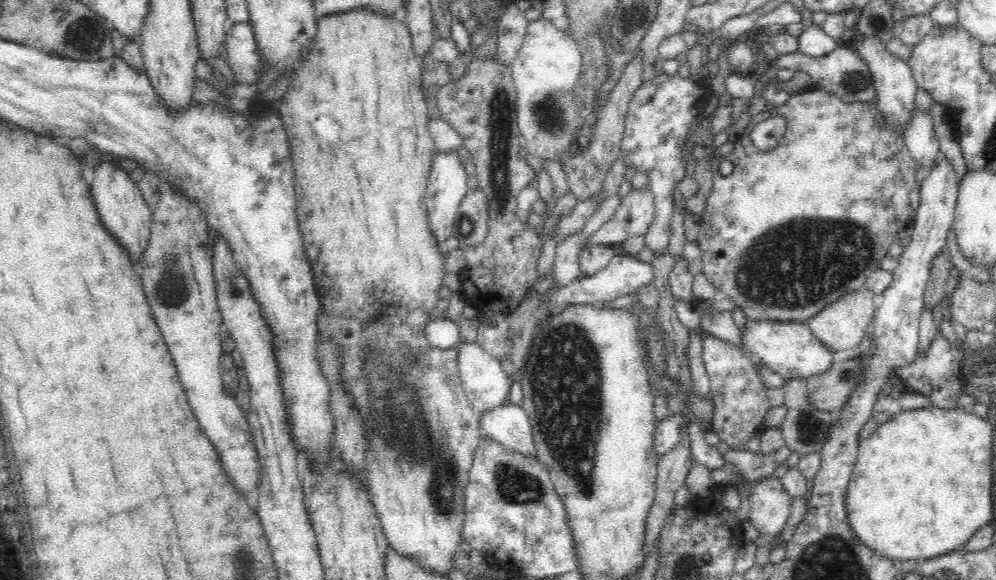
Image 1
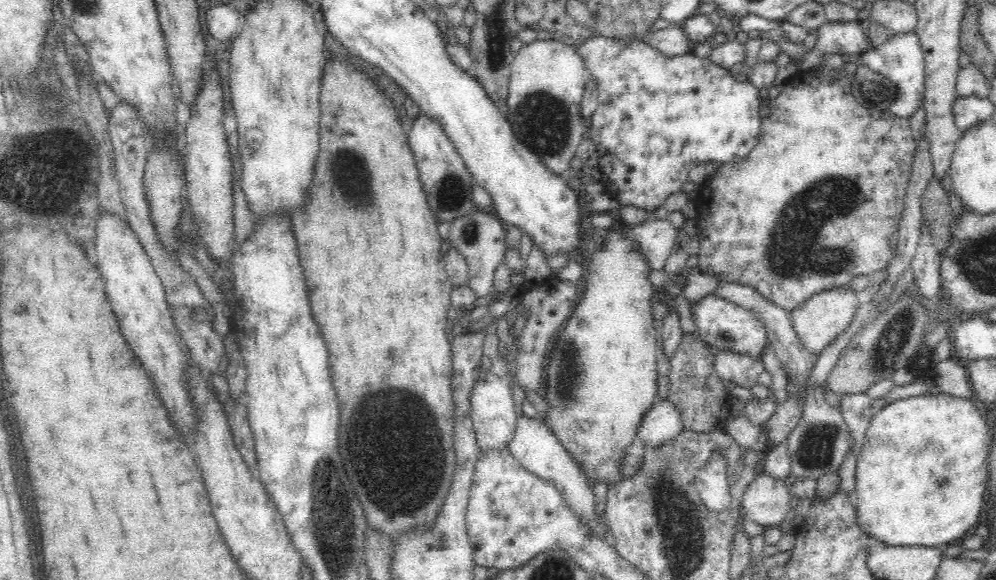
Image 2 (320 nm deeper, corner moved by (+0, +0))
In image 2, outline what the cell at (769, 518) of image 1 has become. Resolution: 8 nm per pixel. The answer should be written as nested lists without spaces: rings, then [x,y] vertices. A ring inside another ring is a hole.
[[[758,474],[743,493],[741,515],[762,527],[779,526],[789,513],[790,498],[786,482]]]

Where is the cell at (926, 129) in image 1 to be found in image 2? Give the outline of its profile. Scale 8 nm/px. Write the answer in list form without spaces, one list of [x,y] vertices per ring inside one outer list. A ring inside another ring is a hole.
[[[910,30],[910,32],[891,33],[890,38],[880,47],[867,50],[857,57],[854,57],[854,61],[860,58],[860,66],[867,66],[883,74],[896,85],[896,88],[898,88],[897,96],[892,101],[889,112],[898,118],[909,118],[917,109],[916,106],[922,102],[922,95],[925,94],[924,50],[922,49],[922,45],[920,45],[918,34],[914,30]]]

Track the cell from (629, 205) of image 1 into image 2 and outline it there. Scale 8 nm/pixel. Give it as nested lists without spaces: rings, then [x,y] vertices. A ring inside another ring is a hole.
[[[648,219],[628,228],[628,233],[637,243],[637,249],[646,257],[652,271],[665,268],[676,244],[677,231],[667,219]]]

